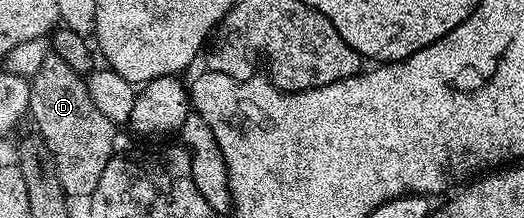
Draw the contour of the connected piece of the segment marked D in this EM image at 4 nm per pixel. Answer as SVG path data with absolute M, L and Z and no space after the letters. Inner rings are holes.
M51 52L44 58L41 69L30 78L28 113L30 120L36 124L35 132L43 137L54 159L65 194L72 199L91 198L92 192L98 187L102 171L106 171L106 163L110 163L117 148L118 129L110 119L106 119L106 115L102 115L102 111L98 111L98 107L94 107L94 99L90 99L85 78L78 75L61 56Z

